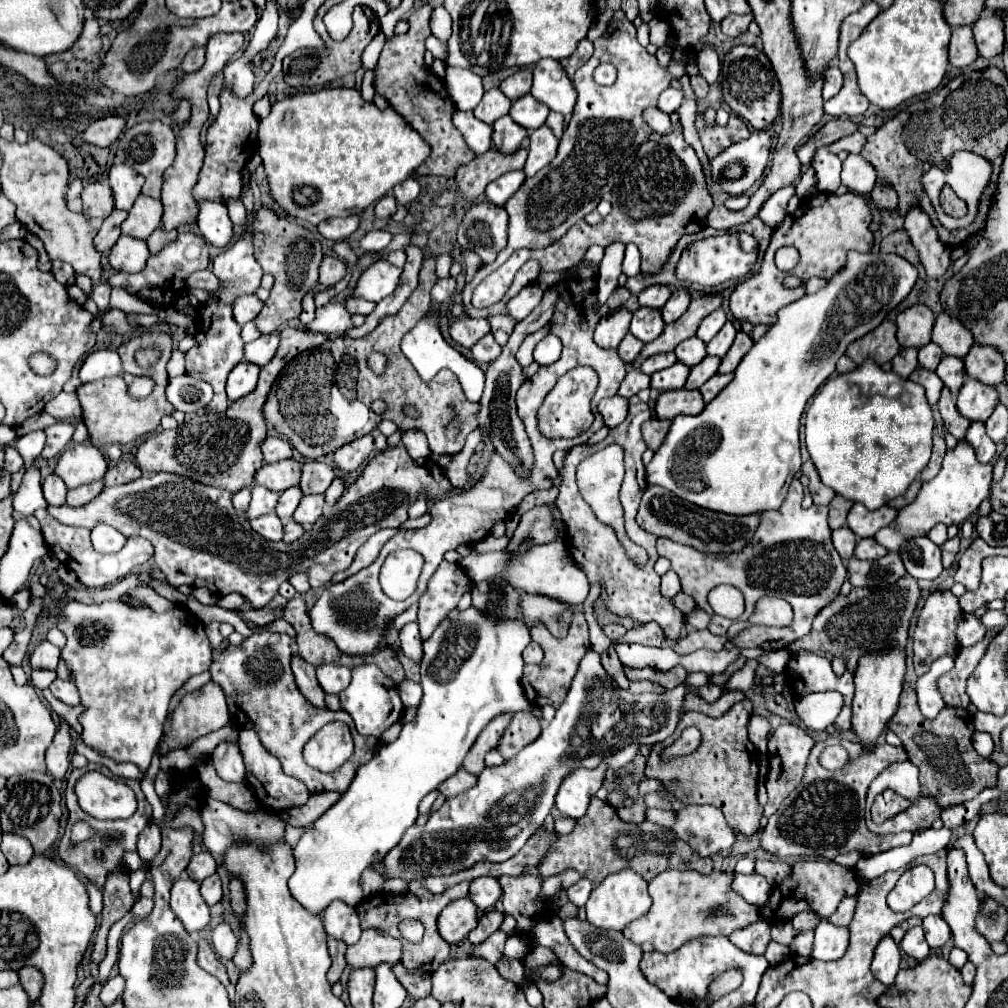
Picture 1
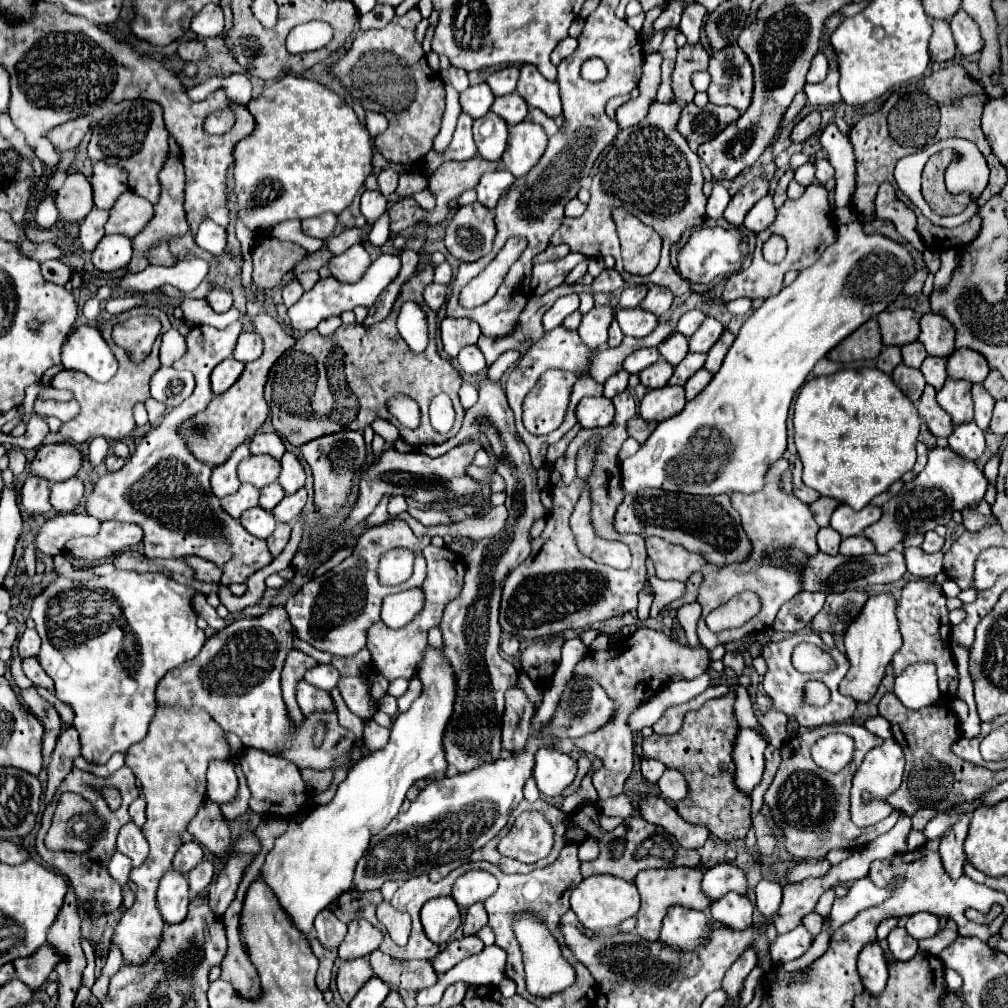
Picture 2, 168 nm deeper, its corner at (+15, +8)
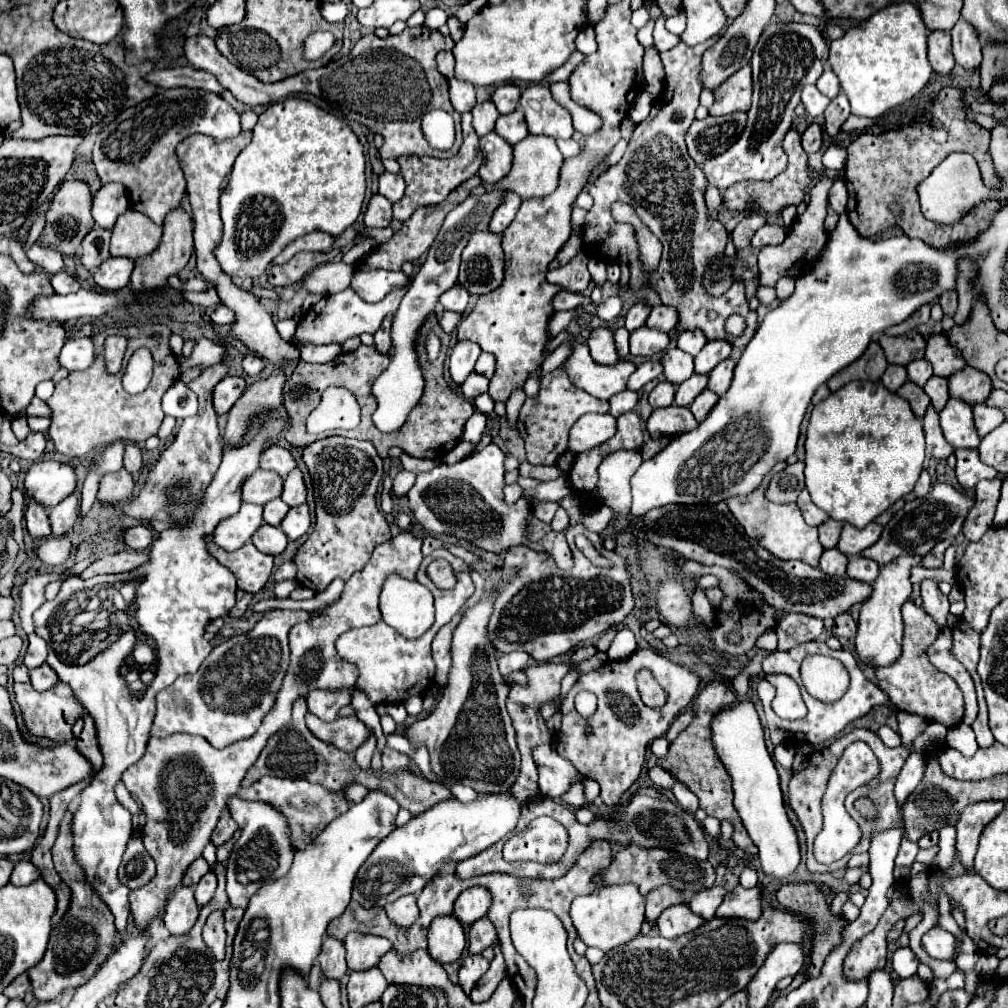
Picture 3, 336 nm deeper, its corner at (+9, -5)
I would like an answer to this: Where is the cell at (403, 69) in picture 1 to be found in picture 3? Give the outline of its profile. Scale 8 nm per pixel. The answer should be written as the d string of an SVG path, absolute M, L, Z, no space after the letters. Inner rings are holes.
M426 26L406 28L400 34L388 36L384 40L374 34L366 34L356 42L356 46L350 52L328 62L326 66L318 70L304 70L296 76L284 78L282 82L274 84L258 82L258 78L254 78L252 74L238 70L228 58L224 58L218 52L214 40L208 36L188 38L184 44L184 54L194 68L216 74L220 84L228 88L238 102L250 108L278 102L290 94L306 92L330 100L330 104L338 106L348 120L356 120L368 126L372 132L382 134L384 144L380 148L380 158L398 158L402 154L450 158L458 152L462 144L460 114L450 104L448 80L438 72L436 56L440 50L452 50L454 44L456 42L450 36L442 36L440 32L430 30ZM436 108L448 110L448 114L452 114L452 118L456 120L456 142L450 150L434 150L422 136L422 114Z

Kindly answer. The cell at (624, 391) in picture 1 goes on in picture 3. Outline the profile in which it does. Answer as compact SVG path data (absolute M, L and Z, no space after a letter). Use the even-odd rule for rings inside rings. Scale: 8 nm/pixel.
M624 390L624 392L614 394L608 402L610 402L610 414L612 414L614 418L618 418L620 414L634 410L634 406L636 406L636 402L638 402L638 394L632 392L632 390Z

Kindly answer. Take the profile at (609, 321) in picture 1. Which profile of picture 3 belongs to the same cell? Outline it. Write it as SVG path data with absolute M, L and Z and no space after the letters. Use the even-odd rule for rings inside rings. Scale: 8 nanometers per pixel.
M604 326L594 328L588 338L588 346L590 346L590 354L594 362L604 364L604 366L612 366L618 362L618 354L614 348L614 338L612 338L610 328L604 328Z

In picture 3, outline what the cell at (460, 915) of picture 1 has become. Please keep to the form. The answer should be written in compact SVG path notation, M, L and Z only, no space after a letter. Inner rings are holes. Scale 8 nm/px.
M438 916L428 930L428 954L440 962L454 962L466 946L462 924L454 916Z

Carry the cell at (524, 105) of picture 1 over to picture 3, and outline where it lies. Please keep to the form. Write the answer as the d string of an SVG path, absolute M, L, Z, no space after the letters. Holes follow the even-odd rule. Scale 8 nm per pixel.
M514 110L512 114L500 116L496 120L496 134L506 138L506 142L510 142L512 146L522 142L528 136L528 128L526 128L526 120L522 110Z

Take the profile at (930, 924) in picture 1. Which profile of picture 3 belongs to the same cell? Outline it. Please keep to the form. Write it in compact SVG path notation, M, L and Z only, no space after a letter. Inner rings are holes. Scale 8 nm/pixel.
M934 926L932 930L928 930L922 936L922 948L928 952L928 956L932 956L936 960L954 962L956 960L956 946L954 944L956 944L956 938L940 926Z

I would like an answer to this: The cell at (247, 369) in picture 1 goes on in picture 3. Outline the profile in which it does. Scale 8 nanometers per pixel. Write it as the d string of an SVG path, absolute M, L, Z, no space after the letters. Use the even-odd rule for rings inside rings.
M226 376L216 388L214 388L214 410L218 414L228 414L234 402L242 396L246 384L244 378L238 376Z

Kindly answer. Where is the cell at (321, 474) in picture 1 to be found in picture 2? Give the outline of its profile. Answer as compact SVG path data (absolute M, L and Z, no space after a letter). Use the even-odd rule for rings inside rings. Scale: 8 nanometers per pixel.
M286 451L286 453L282 455L280 463L282 463L282 473L280 473L278 481L280 481L280 485L284 487L284 491L290 495L290 493L298 491L300 487L304 487L304 483L306 483L306 473L304 473L300 461L296 459L296 455L292 455L292 453Z

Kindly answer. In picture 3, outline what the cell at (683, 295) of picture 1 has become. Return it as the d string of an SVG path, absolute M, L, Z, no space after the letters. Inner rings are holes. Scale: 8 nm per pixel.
M654 306L648 320L646 320L646 326L648 328L654 328L654 330L660 330L660 332L672 332L674 326L678 322L678 312L670 306Z

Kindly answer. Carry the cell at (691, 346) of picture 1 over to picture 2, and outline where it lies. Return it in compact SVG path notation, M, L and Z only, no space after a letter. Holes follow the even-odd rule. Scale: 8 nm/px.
M672 333L666 341L658 345L658 351L670 365L676 367L682 361L682 357L688 353L688 339L680 333Z

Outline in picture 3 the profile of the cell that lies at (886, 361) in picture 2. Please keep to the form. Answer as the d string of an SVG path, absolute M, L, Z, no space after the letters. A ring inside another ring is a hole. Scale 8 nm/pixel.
M888 366L880 380L882 380L882 384L884 384L890 392L896 392L896 390L908 380L906 368L904 368L904 366Z

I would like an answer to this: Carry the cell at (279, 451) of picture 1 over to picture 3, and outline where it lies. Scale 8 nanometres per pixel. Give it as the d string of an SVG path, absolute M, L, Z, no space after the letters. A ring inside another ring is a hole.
M274 444L274 446L268 446L262 452L260 466L264 470L272 470L272 472L276 472L276 474L280 474L284 478L284 476L288 476L296 468L296 460L290 454L290 450L286 450L284 446L276 446Z

